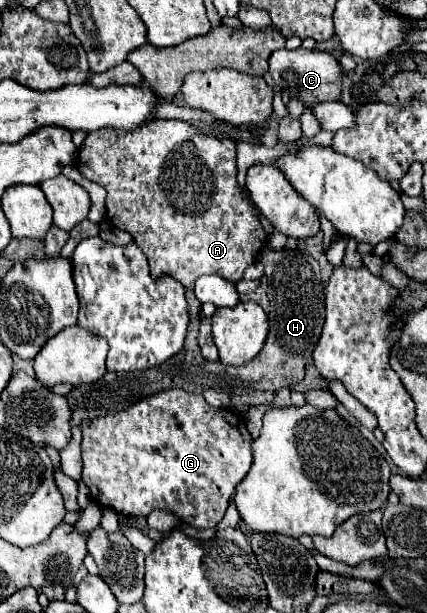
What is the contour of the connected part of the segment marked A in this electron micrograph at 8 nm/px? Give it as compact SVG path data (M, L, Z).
M156 120L156 122L148 122L148 126L140 126L140 130L98 130L96 134L88 134L84 144L78 150L78 162L76 162L78 172L100 184L108 194L106 194L106 218L110 220L112 226L126 230L134 236L134 242L142 248L142 252L146 254L148 262L150 262L150 272L154 276L174 276L176 280L180 280L186 288L192 288L192 282L204 274L218 274L230 282L238 282L242 280L242 274L248 266L252 266L254 262L258 262L258 256L264 248L264 244L268 242L268 234L264 230L264 226L260 224L260 218L254 212L254 206L250 202L250 198L242 192L238 180L236 180L236 142L230 140L228 136L222 134L206 134L196 130L194 126L180 122L180 120Z

